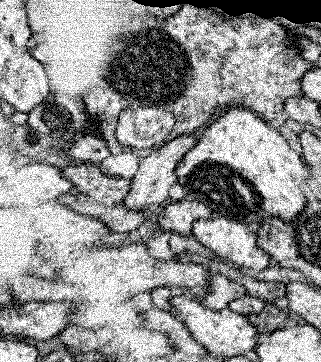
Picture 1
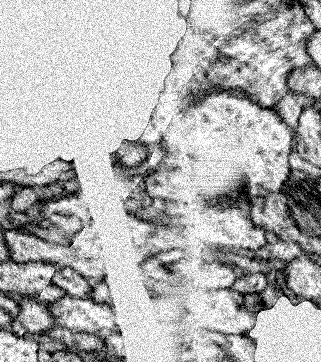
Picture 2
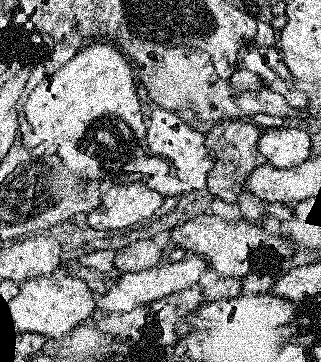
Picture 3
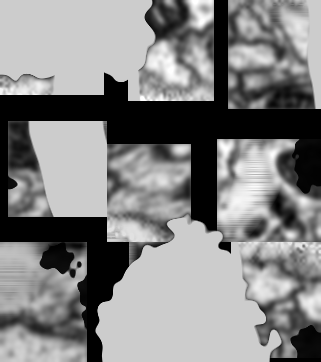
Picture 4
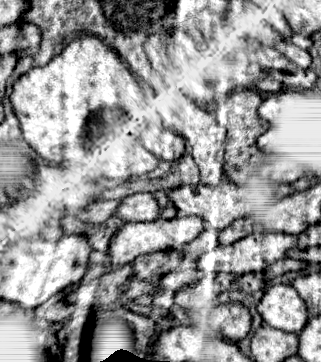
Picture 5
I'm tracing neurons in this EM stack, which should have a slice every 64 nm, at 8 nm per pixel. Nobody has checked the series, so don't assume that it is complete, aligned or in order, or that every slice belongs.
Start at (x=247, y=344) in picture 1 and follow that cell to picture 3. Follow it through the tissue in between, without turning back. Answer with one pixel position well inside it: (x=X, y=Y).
(x=133, y=290)

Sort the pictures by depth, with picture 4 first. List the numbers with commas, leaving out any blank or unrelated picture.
4, 1, 2, 3, 5

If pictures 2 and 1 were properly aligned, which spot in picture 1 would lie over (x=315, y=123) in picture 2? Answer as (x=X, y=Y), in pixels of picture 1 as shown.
(x=315, y=145)

